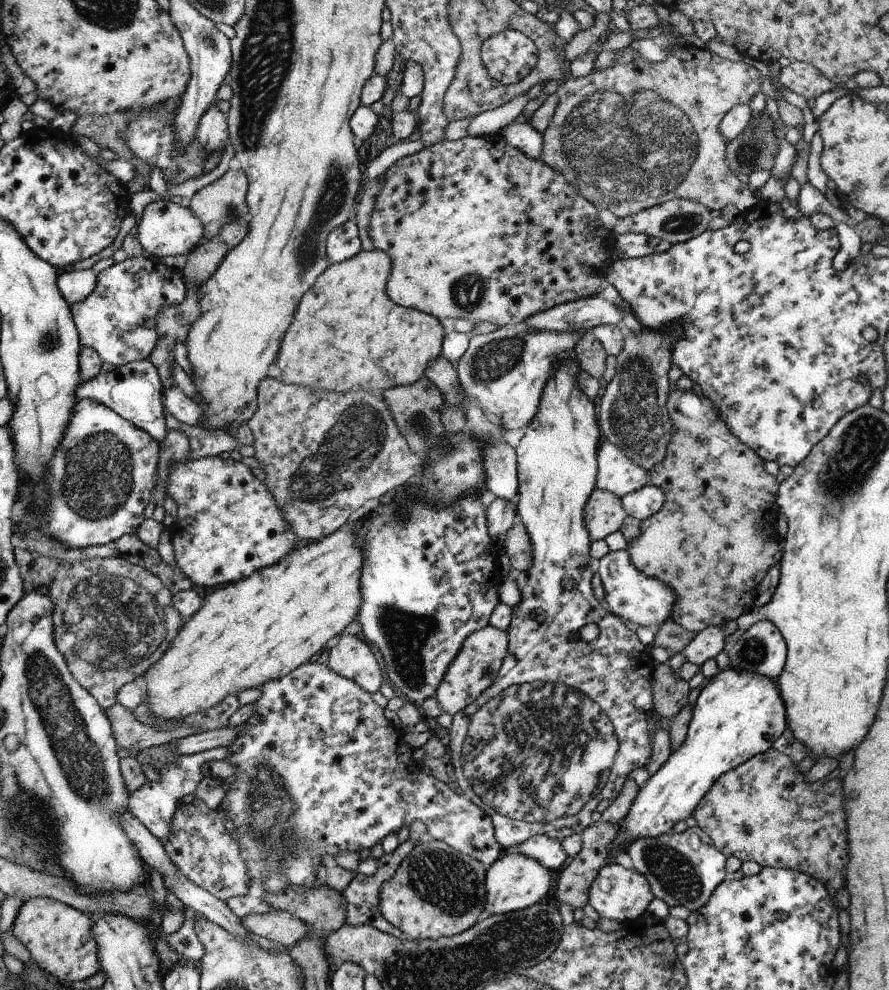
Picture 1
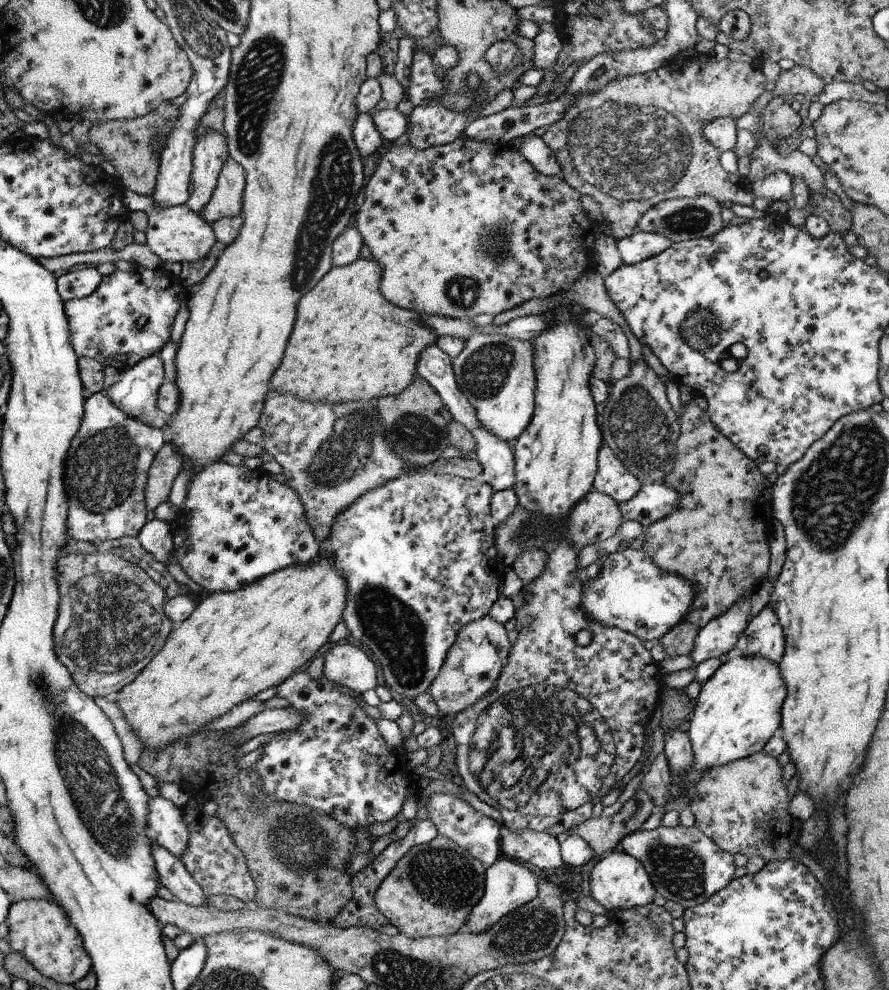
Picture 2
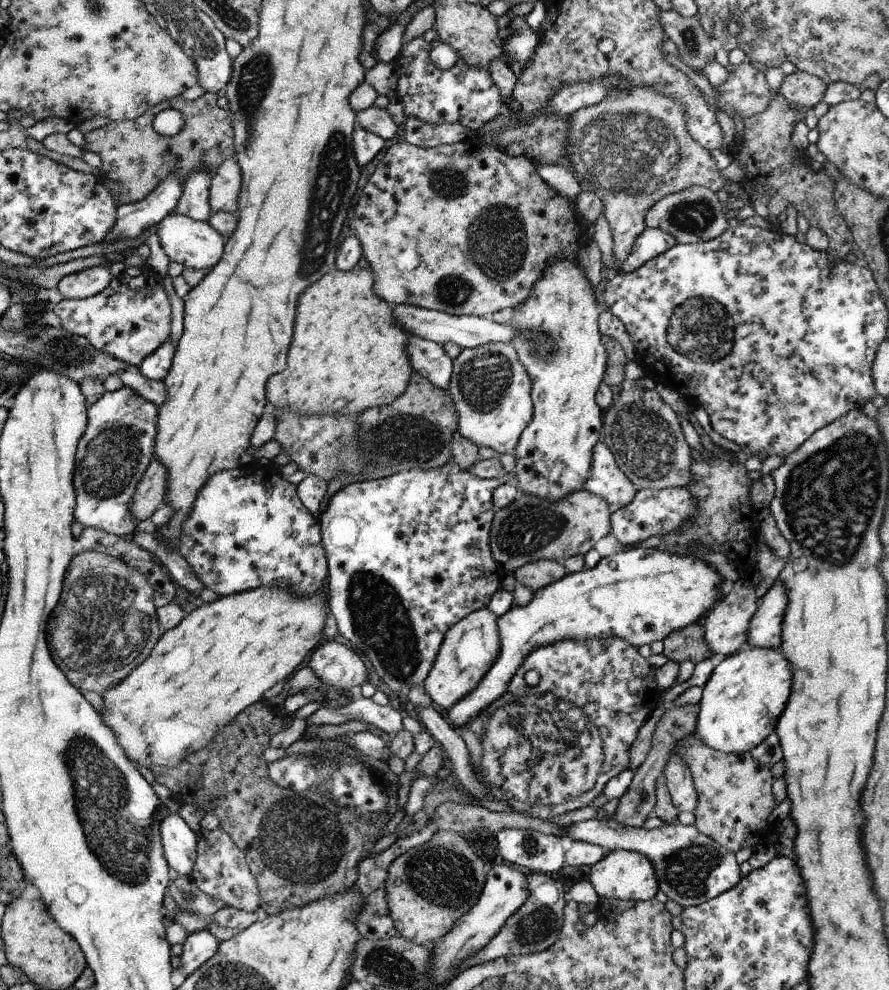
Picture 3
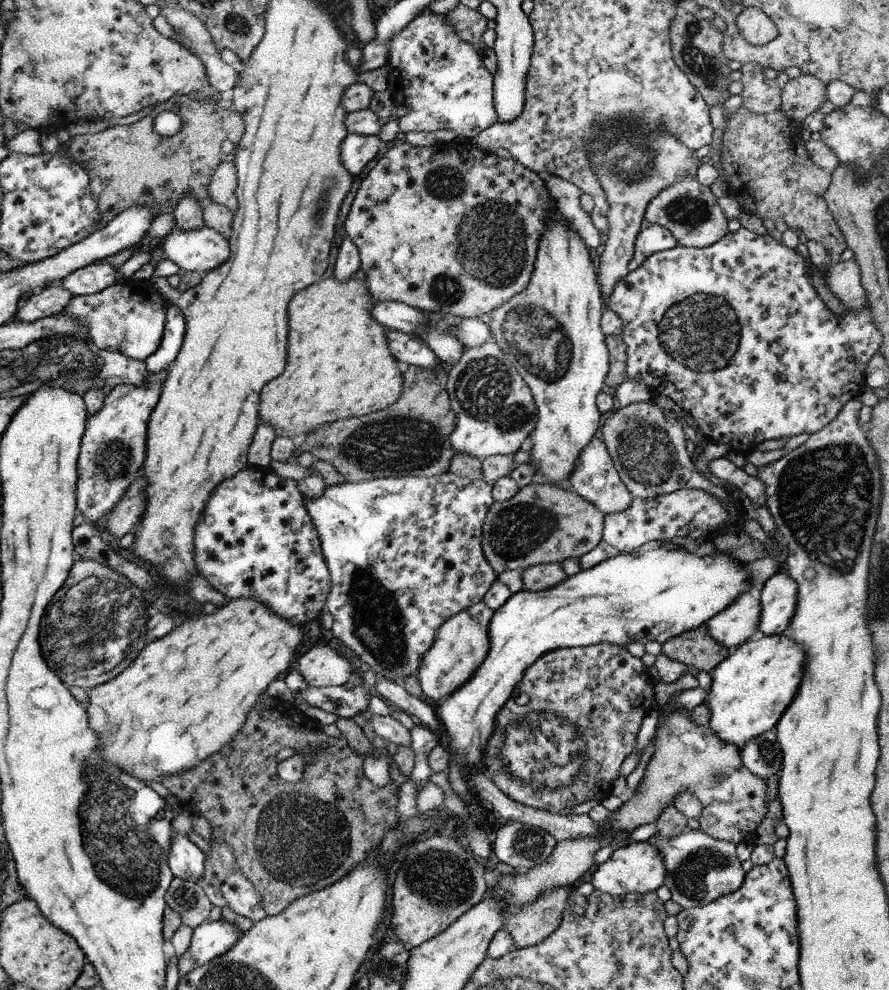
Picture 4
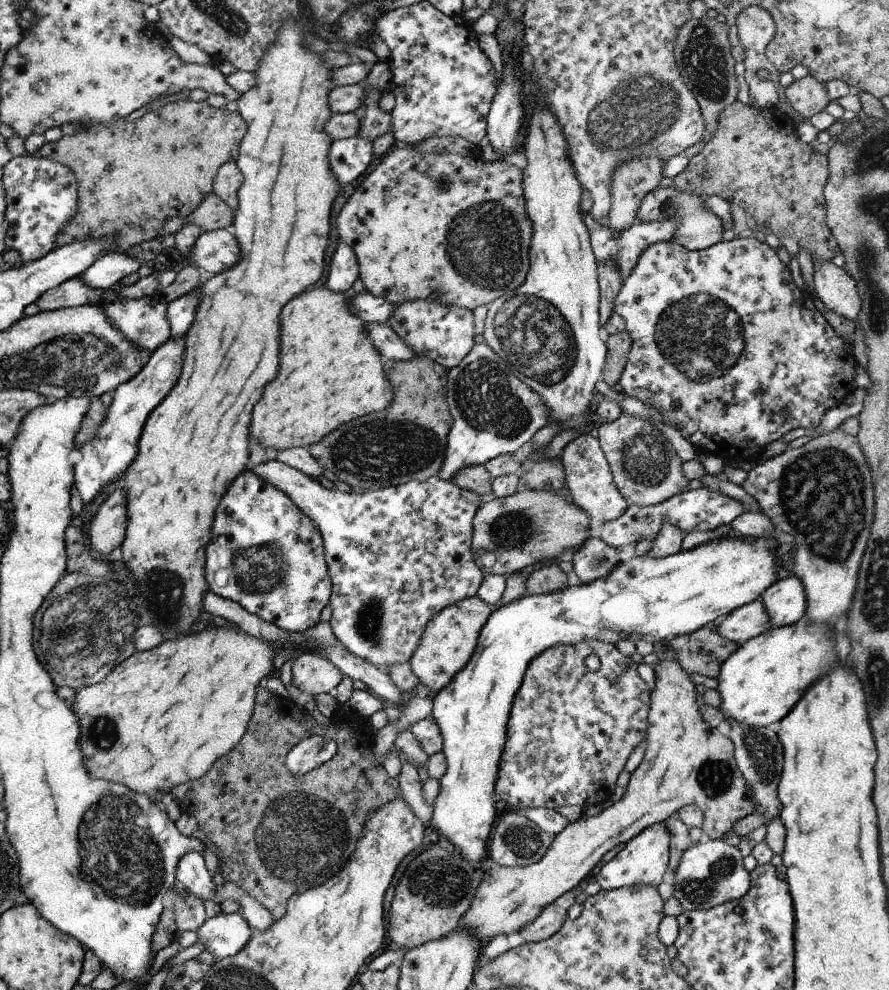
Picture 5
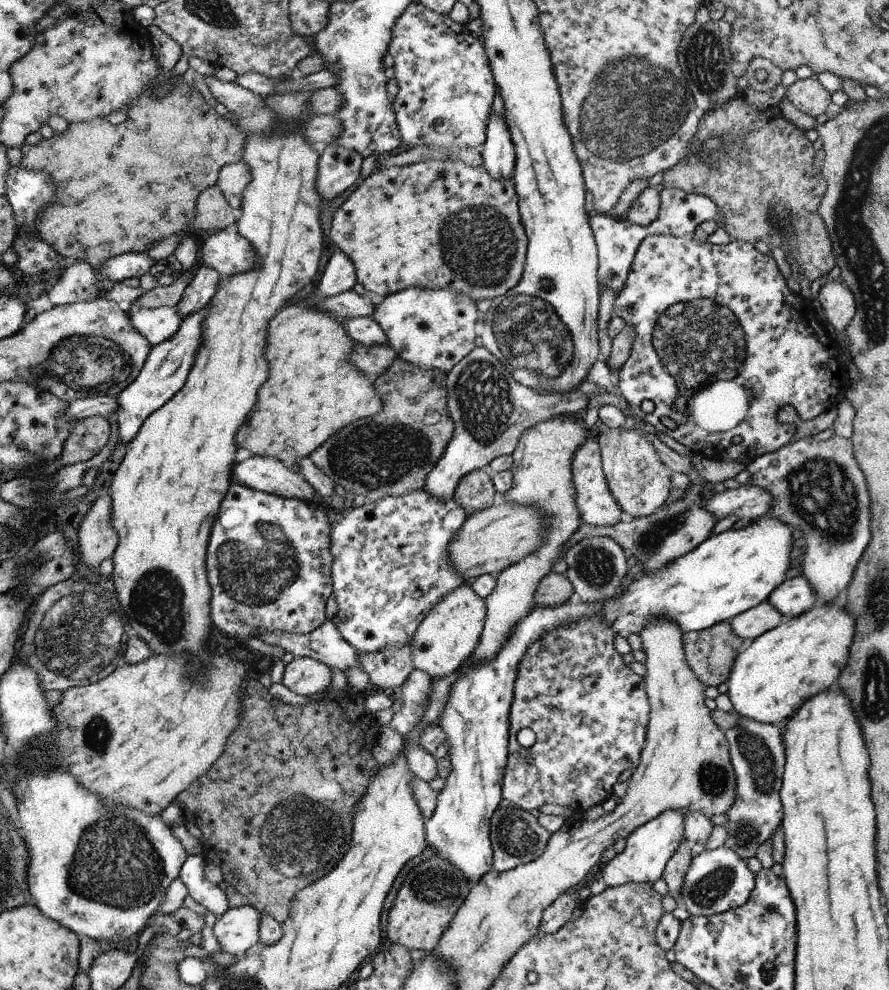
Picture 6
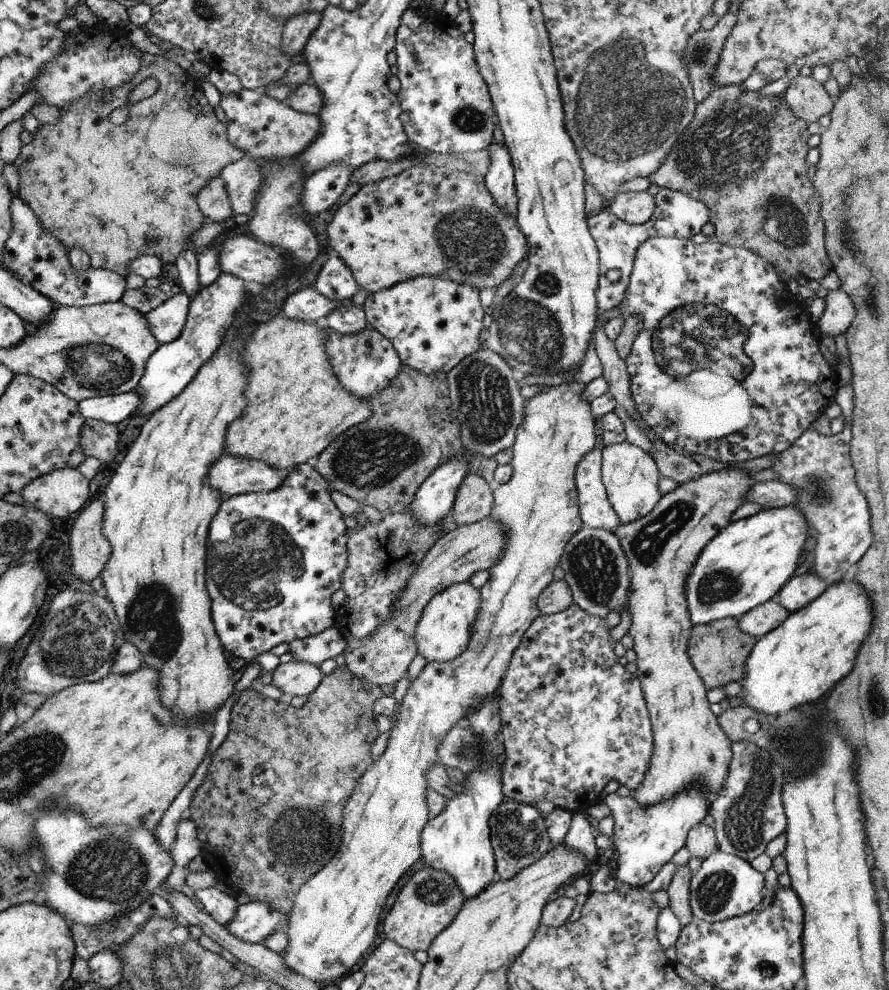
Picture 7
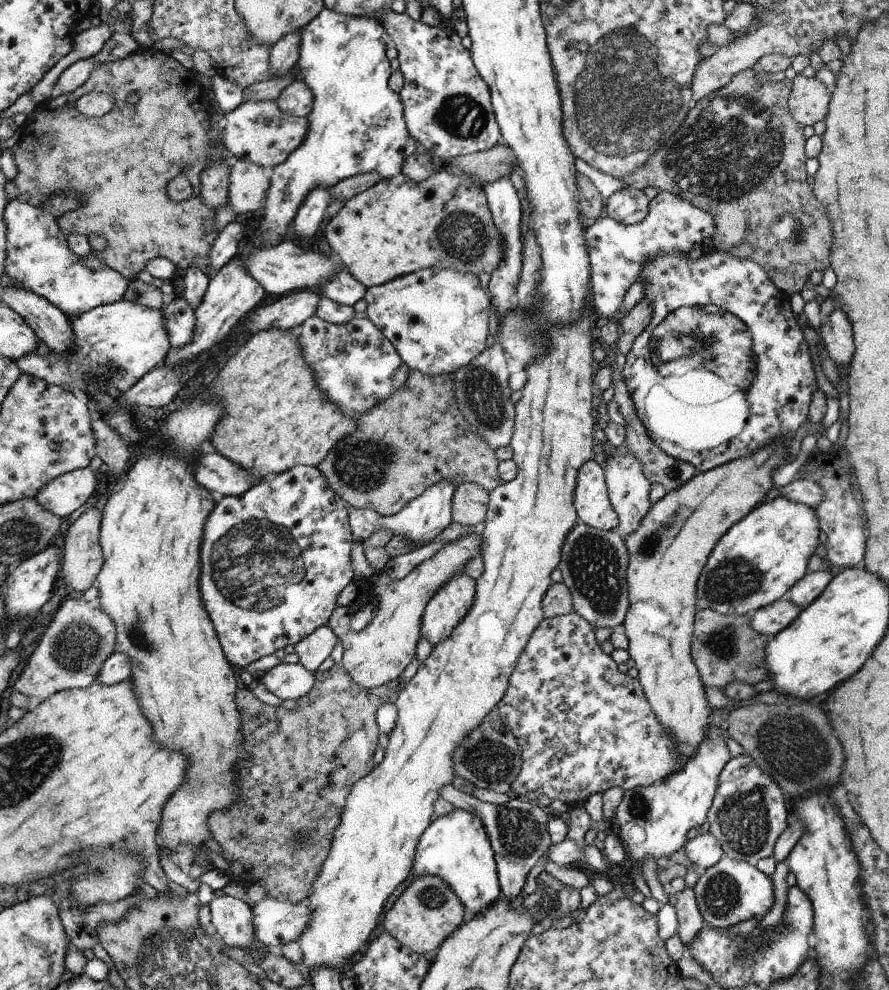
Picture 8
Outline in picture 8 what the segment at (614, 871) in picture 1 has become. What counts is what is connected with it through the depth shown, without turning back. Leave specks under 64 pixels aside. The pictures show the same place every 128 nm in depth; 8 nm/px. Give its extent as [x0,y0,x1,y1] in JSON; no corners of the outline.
[613,723,731,899]

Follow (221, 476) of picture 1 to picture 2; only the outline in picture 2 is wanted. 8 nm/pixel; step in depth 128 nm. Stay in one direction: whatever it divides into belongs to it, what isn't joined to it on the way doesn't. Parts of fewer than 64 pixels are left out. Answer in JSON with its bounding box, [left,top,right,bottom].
[172,459,322,594]

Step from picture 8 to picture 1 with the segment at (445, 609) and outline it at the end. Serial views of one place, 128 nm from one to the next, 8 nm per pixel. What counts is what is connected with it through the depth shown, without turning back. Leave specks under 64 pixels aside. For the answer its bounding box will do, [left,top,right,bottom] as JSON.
[435,624,508,715]

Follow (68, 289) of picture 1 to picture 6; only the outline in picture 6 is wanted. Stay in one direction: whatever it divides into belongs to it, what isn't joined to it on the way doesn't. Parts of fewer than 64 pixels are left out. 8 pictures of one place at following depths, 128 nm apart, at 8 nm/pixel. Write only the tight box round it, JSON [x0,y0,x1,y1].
[97,253,156,283]

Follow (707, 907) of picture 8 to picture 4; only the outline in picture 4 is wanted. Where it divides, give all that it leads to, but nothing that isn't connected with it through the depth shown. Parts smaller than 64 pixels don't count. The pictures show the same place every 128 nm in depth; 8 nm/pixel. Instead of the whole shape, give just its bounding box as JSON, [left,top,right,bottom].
[647,829,746,909]

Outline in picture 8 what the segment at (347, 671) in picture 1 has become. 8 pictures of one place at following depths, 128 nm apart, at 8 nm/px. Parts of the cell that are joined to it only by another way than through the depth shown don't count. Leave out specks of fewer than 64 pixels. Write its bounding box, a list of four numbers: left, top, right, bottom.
[257,662,316,700]

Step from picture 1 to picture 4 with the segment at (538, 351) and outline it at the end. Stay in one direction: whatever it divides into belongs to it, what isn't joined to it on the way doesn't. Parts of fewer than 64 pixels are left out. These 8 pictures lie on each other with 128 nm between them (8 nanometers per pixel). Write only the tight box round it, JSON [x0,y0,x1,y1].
[446,341,538,460]

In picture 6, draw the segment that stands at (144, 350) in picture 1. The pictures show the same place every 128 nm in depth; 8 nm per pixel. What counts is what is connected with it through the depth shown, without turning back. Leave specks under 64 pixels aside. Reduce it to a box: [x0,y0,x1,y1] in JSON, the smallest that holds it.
[127,305,184,348]

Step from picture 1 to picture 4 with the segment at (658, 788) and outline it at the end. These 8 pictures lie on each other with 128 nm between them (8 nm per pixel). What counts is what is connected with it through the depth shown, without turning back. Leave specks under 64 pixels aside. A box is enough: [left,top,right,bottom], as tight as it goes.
[708,633,806,749]

